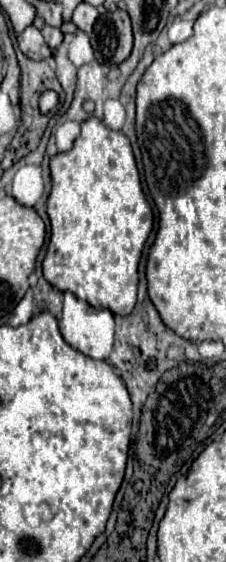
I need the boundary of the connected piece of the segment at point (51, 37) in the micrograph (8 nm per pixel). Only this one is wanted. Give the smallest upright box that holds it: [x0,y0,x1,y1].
[42,25,64,49]

